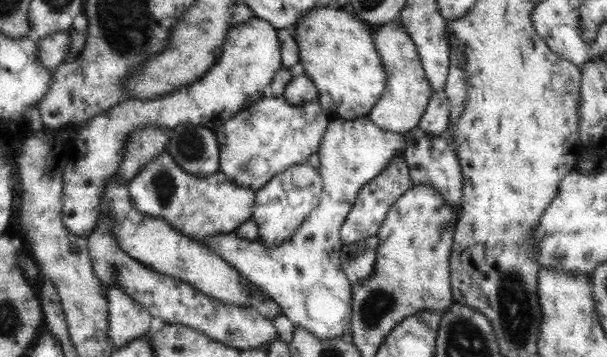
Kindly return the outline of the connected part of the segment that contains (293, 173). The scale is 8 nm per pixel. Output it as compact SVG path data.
M301 163L285 168L280 174L272 175L268 182L254 193L254 204L249 220L257 226L258 237L262 246L270 248L285 241L305 217L315 209L322 190L318 171L308 163Z

